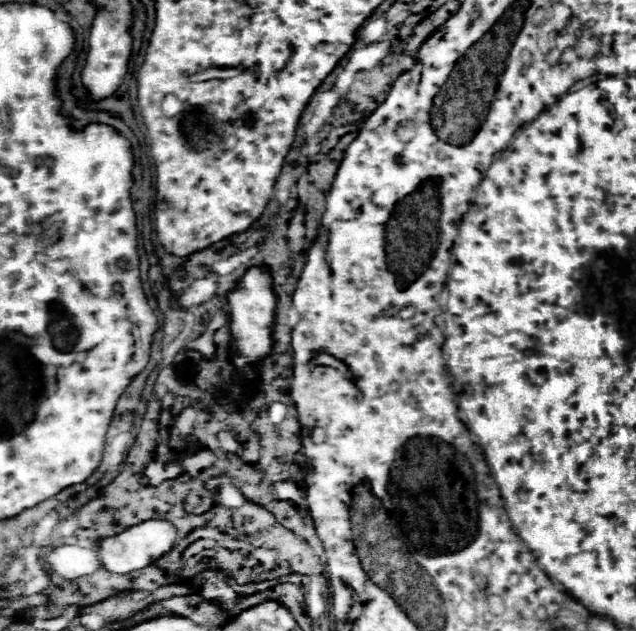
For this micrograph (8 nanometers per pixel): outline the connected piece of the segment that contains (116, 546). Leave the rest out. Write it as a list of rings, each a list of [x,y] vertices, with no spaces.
[[[149,519],[143,521],[139,525],[133,525],[129,529],[125,529],[119,535],[107,537],[99,543],[97,553],[99,553],[99,561],[107,571],[113,573],[131,573],[137,569],[143,569],[147,565],[151,565],[153,561],[157,561],[159,557],[163,557],[175,541],[175,527],[169,521],[157,521],[157,519]]]

